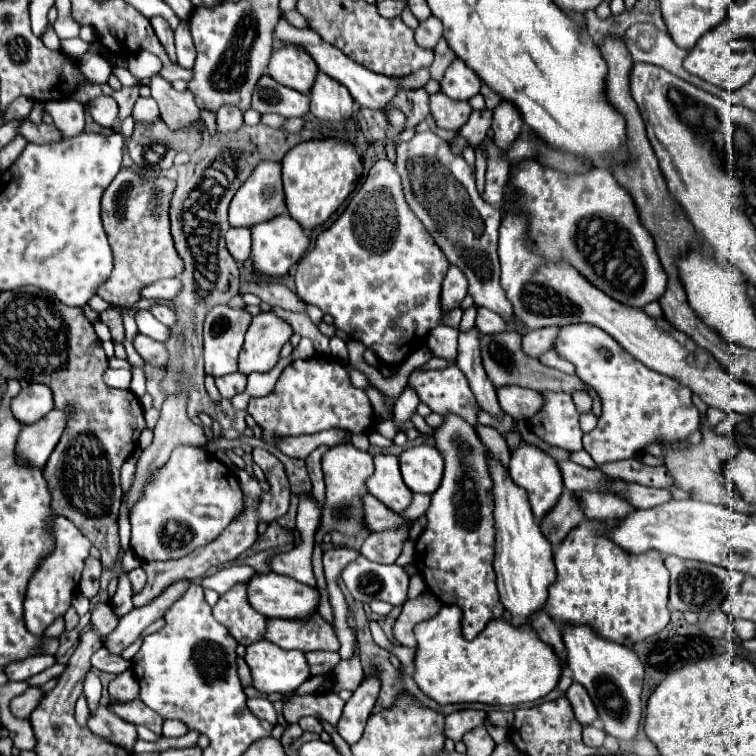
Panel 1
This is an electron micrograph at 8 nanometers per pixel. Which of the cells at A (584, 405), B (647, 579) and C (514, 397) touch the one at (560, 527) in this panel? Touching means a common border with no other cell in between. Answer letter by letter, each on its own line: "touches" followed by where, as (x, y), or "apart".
A: apart
B: touches (569, 532)
C: apart

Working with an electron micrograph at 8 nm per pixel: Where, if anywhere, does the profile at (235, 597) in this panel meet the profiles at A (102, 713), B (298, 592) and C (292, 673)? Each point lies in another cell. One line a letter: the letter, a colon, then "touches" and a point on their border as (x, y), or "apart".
A: apart
B: touches (251, 605)
C: touches (253, 642)

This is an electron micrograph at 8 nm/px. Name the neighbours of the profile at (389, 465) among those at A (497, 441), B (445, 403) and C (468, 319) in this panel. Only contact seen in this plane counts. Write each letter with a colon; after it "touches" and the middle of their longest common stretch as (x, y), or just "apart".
A: apart
B: apart
C: apart

